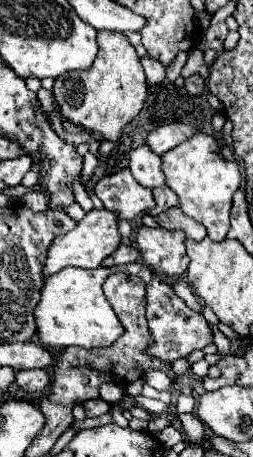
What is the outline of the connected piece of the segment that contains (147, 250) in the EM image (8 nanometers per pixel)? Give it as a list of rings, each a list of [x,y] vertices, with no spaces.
[[[139,228],[137,246],[141,252],[143,264],[153,268],[153,272],[179,278],[189,264],[185,254],[185,234],[179,230],[163,230],[163,228]]]

